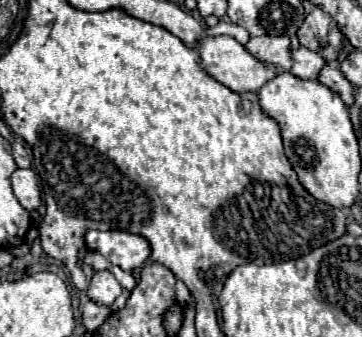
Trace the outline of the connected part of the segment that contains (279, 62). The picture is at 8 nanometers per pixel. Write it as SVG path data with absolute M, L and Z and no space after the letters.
M257 36L245 46L257 60L265 64L275 64L279 70L289 70L291 60L291 40L289 36Z

